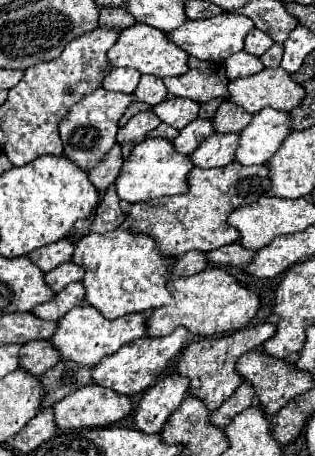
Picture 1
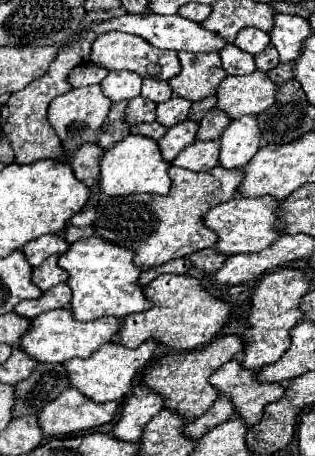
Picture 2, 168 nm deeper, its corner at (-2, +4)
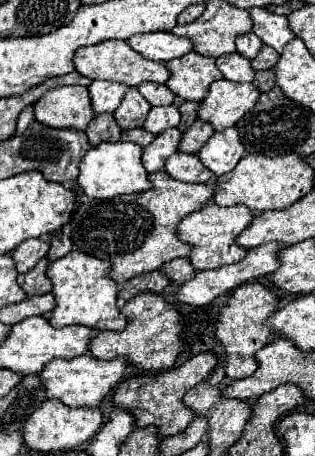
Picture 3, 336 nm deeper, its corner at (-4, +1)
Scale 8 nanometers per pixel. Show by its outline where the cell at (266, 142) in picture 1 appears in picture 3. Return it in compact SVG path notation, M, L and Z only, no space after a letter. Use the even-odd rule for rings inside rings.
M225 128L223 132L215 132L199 150L201 162L217 176L231 172L241 156L245 156L245 146L241 144L237 128Z

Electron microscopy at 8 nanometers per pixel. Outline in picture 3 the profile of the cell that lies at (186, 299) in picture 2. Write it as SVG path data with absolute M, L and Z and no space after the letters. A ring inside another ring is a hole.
M141 292L141 296L133 296L127 300L121 308L121 312L127 316L127 326L121 332L99 332L91 340L91 356L101 360L111 360L117 356L129 358L133 366L139 370L167 370L175 364L175 358L183 350L183 324L181 314L173 304L169 304L161 294L153 292Z

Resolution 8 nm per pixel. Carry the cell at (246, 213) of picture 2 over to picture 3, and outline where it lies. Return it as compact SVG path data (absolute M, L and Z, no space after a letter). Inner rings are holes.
M207 204L205 208L183 218L177 226L177 232L183 242L193 246L193 252L189 256L191 264L197 270L209 270L209 268L219 268L219 266L233 264L233 262L245 258L245 252L249 252L249 250L237 246L237 236L251 224L253 218L255 218L255 214L249 208L245 208L245 204L231 206L231 208Z

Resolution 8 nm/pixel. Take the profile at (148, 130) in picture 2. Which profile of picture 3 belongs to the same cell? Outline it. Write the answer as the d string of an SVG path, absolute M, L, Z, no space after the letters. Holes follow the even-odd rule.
M137 128L137 130L127 130L125 132L127 136L127 140L131 140L131 142L135 142L135 144L139 144L139 146L149 146L151 142L153 142L153 138L155 138L155 134L151 134L151 132L145 132L143 128Z

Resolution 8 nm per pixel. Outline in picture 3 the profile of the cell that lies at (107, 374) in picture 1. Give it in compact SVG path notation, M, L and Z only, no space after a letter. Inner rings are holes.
M83 354L73 360L53 360L41 372L41 380L47 388L47 398L59 398L73 408L97 408L105 400L105 396L109 396L115 390L115 386L123 380L127 368L127 358L97 360L91 354Z

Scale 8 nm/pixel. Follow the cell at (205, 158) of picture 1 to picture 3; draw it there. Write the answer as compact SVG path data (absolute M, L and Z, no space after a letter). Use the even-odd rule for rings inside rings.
M175 152L165 162L165 172L181 182L207 182L213 176L213 172L209 172L209 168L205 168L201 160L197 160L197 154L183 152Z

